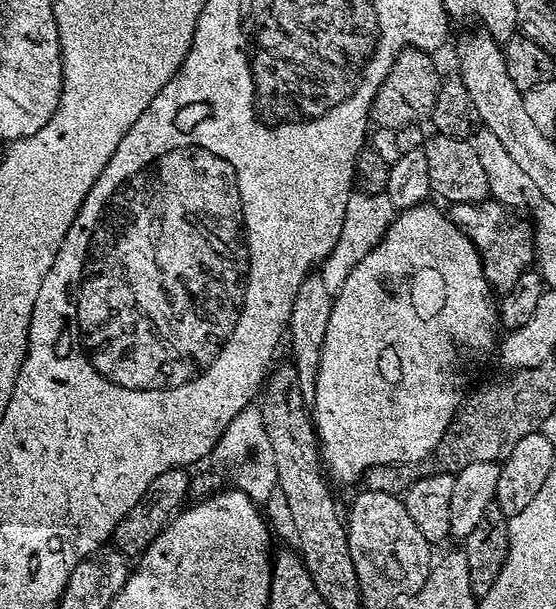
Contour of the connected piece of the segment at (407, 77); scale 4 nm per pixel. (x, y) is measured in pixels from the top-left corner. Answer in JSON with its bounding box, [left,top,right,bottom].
[369,48,443,128]

